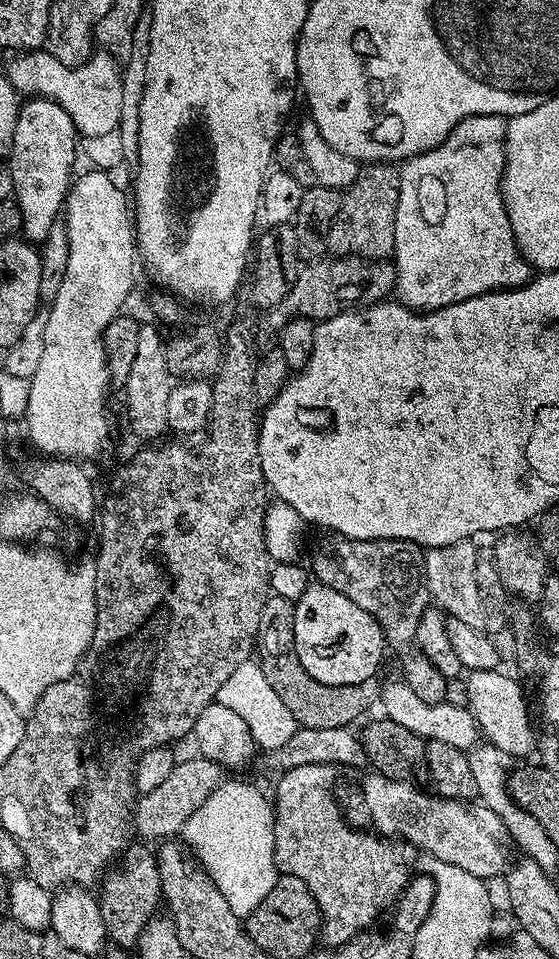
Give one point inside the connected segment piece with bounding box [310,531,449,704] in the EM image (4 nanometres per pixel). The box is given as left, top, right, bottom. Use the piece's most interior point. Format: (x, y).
(385, 577)

